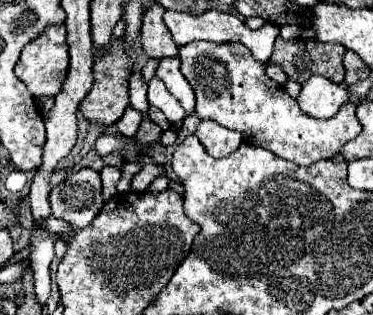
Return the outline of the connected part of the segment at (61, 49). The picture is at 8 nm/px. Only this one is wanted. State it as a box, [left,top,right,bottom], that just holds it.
[16,25,68,97]

